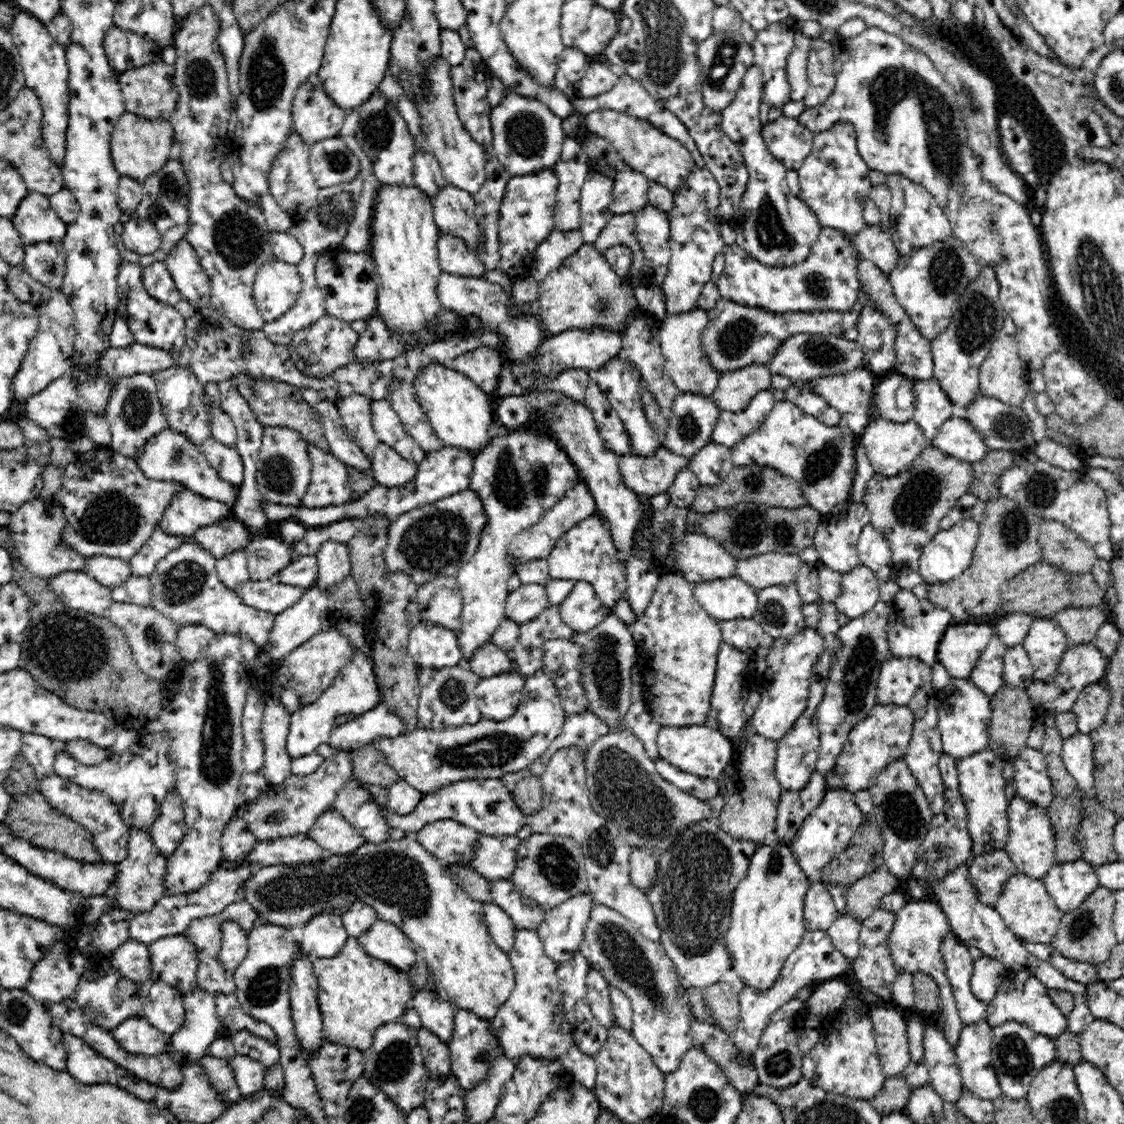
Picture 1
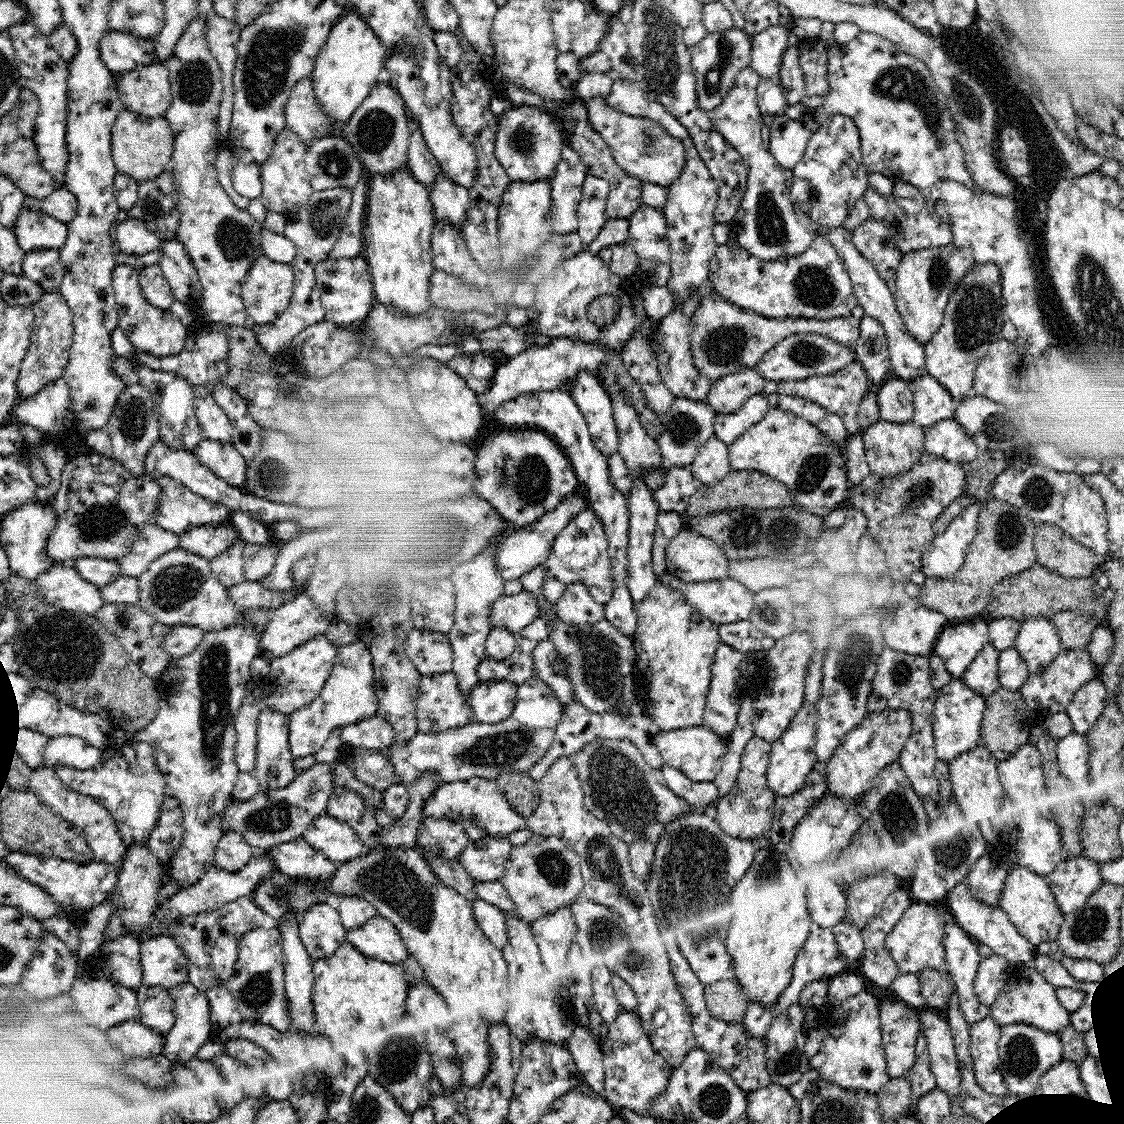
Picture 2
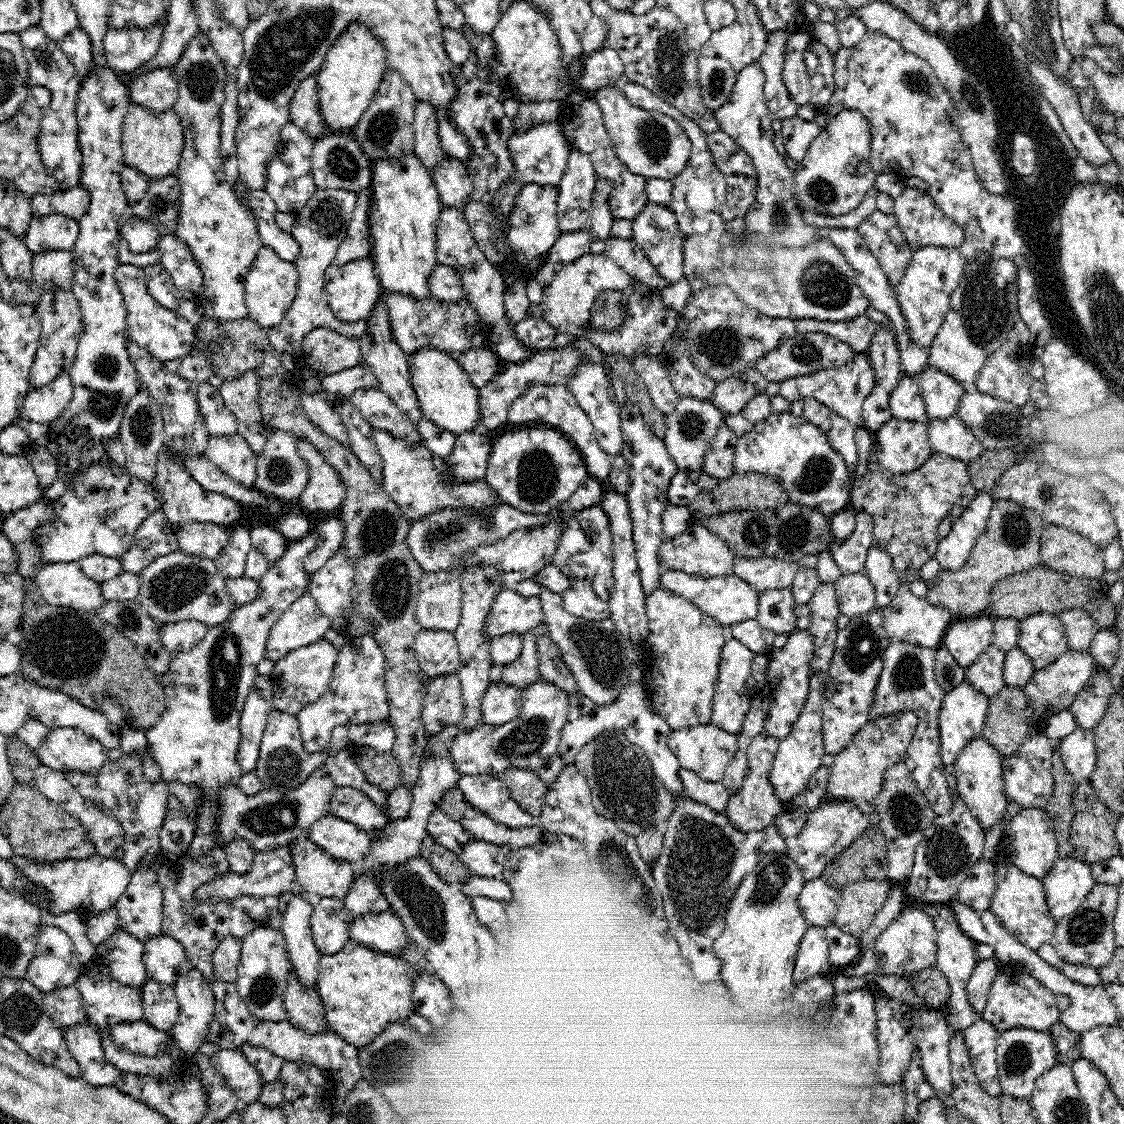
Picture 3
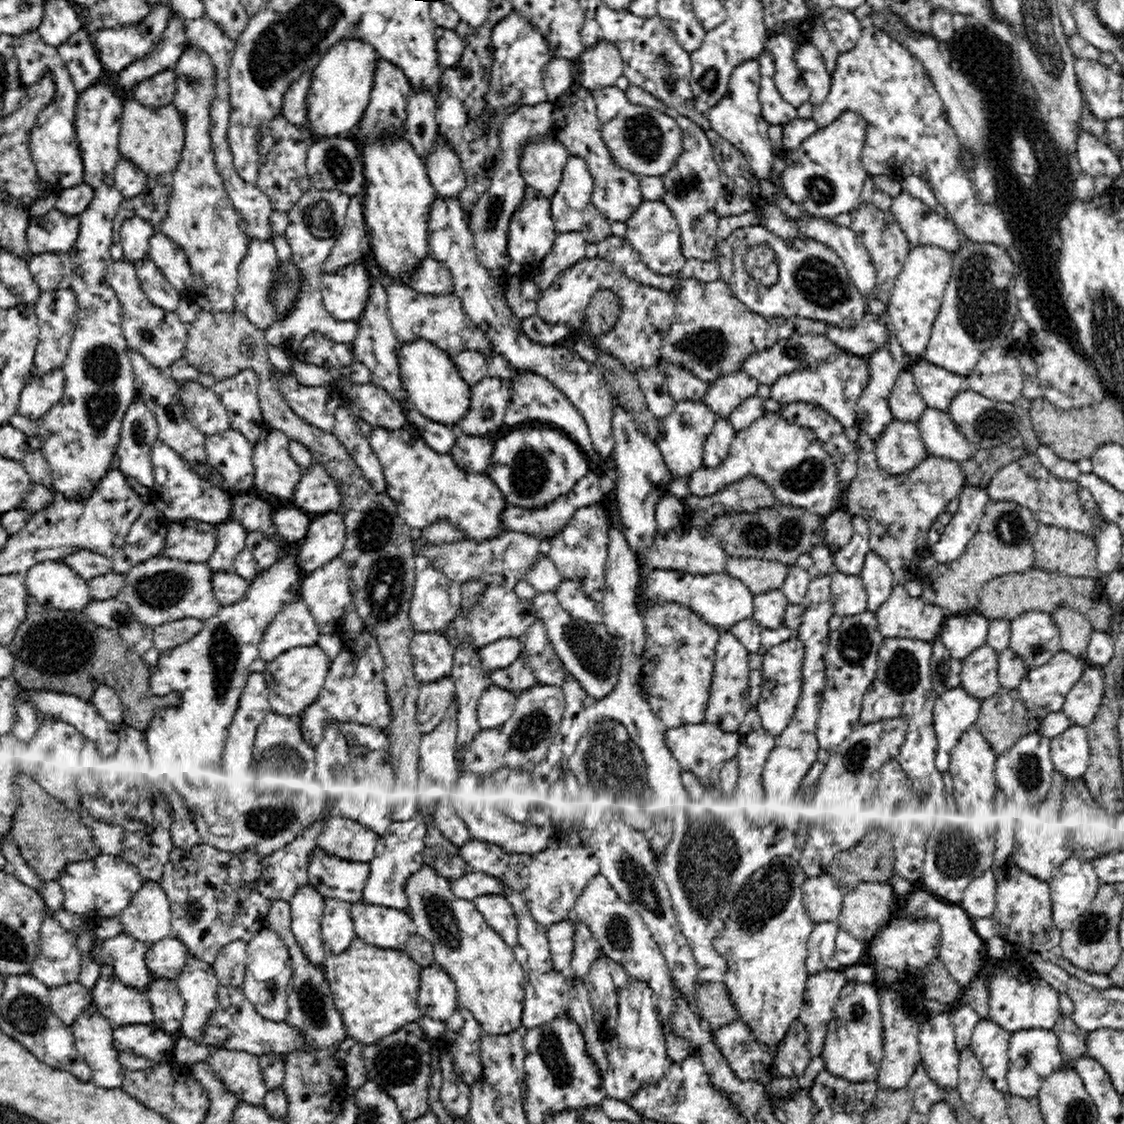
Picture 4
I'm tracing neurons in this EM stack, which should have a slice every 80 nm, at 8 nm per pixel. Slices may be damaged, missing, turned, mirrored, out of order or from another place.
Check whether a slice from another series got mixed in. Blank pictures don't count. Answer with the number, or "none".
none

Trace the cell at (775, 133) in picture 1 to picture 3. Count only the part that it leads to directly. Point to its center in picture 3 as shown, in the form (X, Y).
(797, 134)

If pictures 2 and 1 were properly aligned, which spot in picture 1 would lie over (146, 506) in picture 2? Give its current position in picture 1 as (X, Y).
(152, 504)

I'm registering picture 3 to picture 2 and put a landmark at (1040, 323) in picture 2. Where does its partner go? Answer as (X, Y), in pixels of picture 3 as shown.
(1046, 321)

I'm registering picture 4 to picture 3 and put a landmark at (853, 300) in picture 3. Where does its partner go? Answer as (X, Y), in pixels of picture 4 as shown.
(847, 300)

